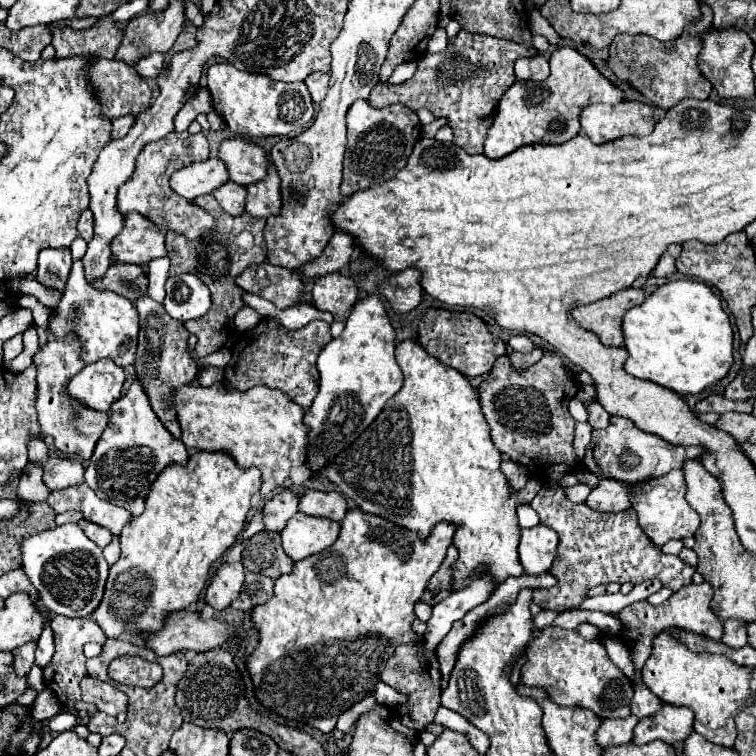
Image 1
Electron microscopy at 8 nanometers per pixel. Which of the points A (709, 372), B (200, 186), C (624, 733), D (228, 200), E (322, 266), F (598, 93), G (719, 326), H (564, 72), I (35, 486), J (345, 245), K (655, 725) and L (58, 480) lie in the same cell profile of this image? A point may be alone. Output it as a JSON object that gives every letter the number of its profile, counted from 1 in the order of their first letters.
{"A":1,"B":2,"C":3,"D":4,"E":5,"F":6,"G":1,"H":6,"I":7,"J":5,"K":8,"L":9}

